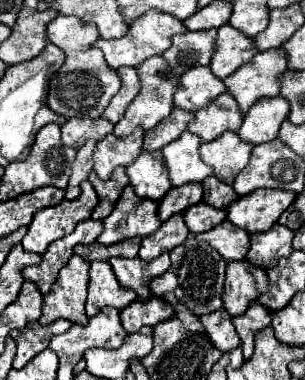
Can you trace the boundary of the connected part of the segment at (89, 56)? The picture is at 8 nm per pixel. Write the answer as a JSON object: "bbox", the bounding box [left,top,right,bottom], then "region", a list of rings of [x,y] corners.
{"bbox":[47,16,121,118],"region":[[[57,16],[47,24],[47,42],[55,44],[65,52],[63,66],[59,68],[57,74],[51,76],[47,106],[65,118],[73,116],[99,118],[103,108],[109,104],[109,100],[121,86],[117,72],[105,64],[101,50],[93,48],[97,38],[99,38],[97,28],[93,24],[83,24],[75,16]]]}

